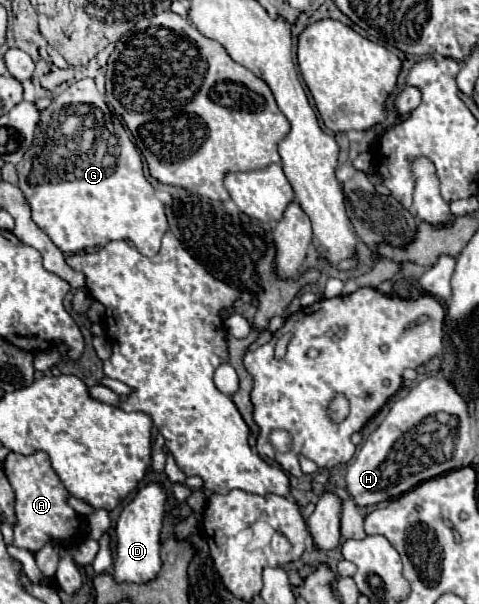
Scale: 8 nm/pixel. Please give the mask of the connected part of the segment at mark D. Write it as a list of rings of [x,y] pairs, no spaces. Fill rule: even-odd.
[[[153,483],[137,491],[135,499],[123,507],[117,525],[115,525],[115,537],[117,537],[117,555],[113,565],[113,579],[117,583],[149,583],[157,577],[161,569],[159,559],[159,533],[165,517],[165,491],[161,485]]]

